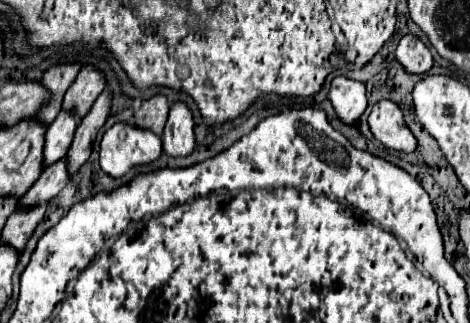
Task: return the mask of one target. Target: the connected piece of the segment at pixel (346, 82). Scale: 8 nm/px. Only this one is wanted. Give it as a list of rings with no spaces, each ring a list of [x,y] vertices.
[[[336,76],[330,88],[330,102],[334,106],[336,116],[344,124],[356,124],[368,106],[366,88],[362,82],[356,82],[344,76]]]

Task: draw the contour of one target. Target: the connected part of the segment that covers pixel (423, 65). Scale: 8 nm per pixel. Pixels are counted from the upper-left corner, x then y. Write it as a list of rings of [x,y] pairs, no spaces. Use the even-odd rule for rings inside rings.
[[[410,34],[400,40],[396,48],[396,60],[408,74],[426,74],[434,66],[430,50],[416,36]]]

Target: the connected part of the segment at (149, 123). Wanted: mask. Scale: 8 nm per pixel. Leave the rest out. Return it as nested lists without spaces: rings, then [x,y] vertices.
[[[158,94],[146,102],[142,102],[140,110],[134,112],[134,122],[138,124],[138,128],[144,128],[144,130],[150,130],[150,132],[156,132],[156,136],[162,136],[162,130],[164,130],[164,124],[168,120],[168,100]]]

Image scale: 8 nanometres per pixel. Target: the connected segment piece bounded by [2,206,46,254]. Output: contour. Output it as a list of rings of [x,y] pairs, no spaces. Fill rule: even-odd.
[[[46,206],[12,212],[6,226],[4,226],[4,232],[2,232],[2,244],[18,248],[16,252],[22,254],[22,250],[26,248],[28,238],[32,236],[32,232],[36,230],[38,222],[44,216],[44,210],[46,210]]]

